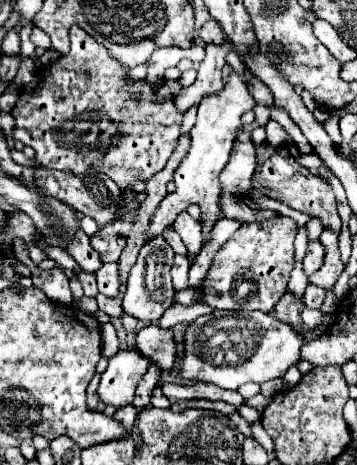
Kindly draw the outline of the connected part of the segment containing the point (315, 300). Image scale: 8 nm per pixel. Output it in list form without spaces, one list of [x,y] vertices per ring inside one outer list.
[[[308,284],[306,292],[304,292],[304,304],[308,308],[320,308],[322,302],[324,302],[324,298],[326,298],[326,290],[316,288],[314,284]]]

